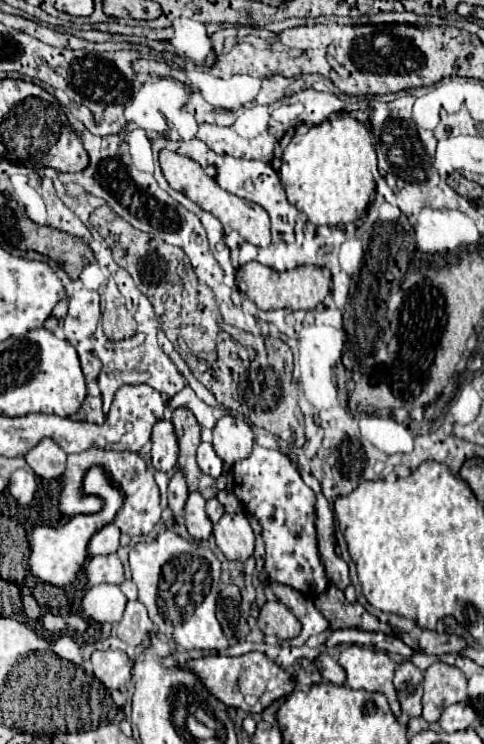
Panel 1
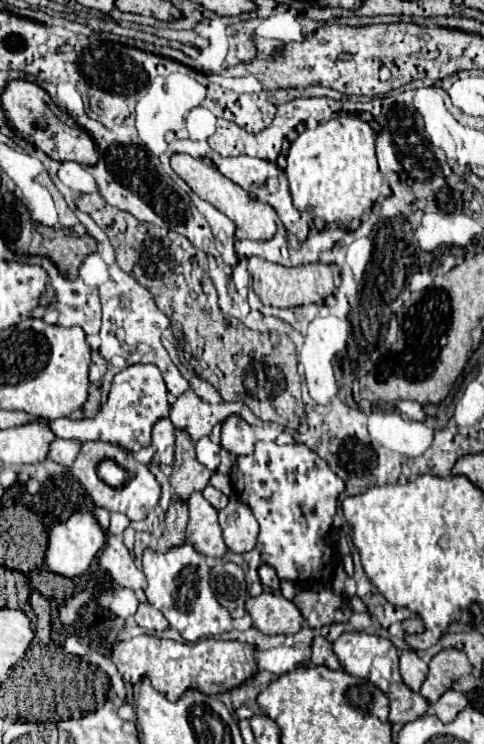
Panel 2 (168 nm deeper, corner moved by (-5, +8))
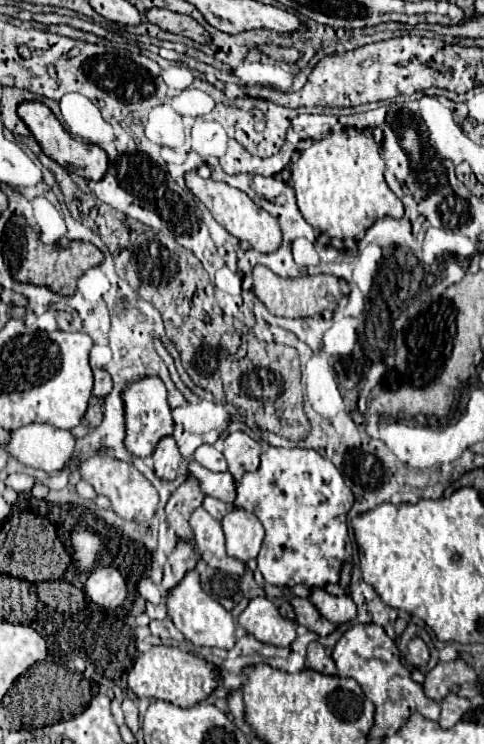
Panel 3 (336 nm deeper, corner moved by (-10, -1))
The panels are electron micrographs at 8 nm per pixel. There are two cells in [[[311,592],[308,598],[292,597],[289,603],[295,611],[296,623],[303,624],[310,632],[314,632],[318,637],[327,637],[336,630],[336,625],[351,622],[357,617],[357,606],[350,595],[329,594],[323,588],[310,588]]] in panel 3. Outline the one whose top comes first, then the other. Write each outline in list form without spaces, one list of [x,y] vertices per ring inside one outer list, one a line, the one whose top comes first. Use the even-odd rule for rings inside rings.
[[[323,588],[310,589],[308,599],[328,622],[338,625],[351,622],[357,617],[357,606],[350,595],[335,596]]]
[[[292,597],[289,603],[295,611],[296,623],[303,624],[310,632],[318,637],[327,637],[336,630],[336,625],[328,622],[327,618],[317,611],[308,598]]]

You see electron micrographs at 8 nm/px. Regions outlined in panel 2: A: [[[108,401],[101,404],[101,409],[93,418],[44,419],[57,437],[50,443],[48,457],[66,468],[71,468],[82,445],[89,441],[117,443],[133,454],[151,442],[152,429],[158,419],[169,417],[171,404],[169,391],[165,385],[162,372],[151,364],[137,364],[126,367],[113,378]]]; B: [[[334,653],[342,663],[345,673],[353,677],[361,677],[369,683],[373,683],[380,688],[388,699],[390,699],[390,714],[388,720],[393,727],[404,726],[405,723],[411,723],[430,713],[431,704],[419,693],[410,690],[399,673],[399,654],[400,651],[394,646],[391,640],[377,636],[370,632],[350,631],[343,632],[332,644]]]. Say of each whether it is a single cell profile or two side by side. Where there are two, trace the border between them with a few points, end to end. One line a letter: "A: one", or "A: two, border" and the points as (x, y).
A: two, border (57, 438), (73, 438), (83, 443)
B: one

